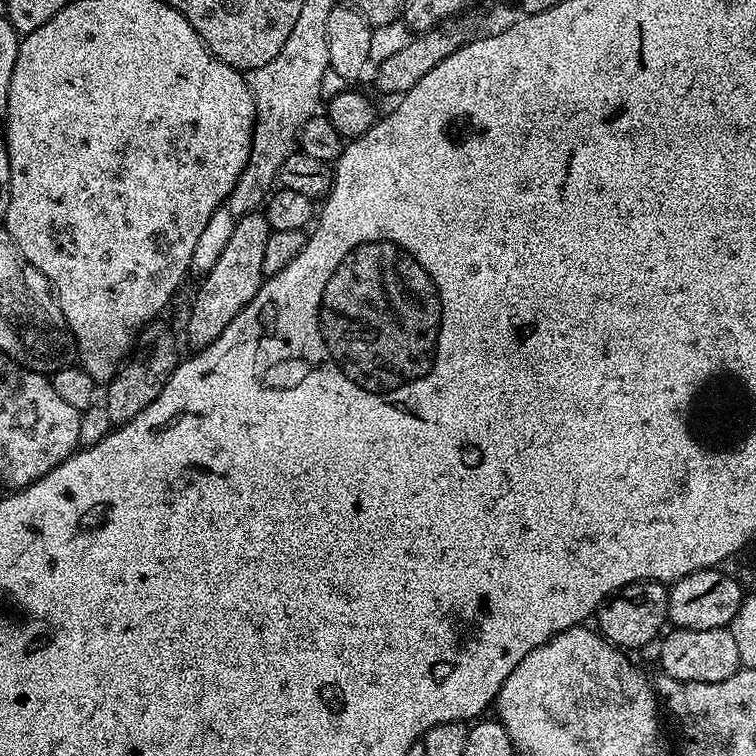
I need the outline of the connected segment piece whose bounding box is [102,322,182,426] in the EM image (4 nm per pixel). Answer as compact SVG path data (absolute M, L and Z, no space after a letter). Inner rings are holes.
M153 322L143 328L130 353L131 358L121 364L116 377L106 385L108 397L103 397L102 405L109 411L113 425L119 426L130 422L130 418L138 418L138 414L142 414L142 410L146 410L146 406L150 406L150 402L162 394L162 386L166 386L170 374L174 374L182 359L171 326L160 323Z

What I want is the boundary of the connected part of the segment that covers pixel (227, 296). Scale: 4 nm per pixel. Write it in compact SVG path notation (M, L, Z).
M257 210L239 217L234 226L234 234L230 234L230 242L226 242L226 250L222 250L218 262L209 272L203 273L200 289L192 300L192 309L188 312L188 344L189 349L199 350L210 346L214 338L234 322L234 318L258 294L265 282L262 270L262 257L266 251L266 238L270 238L272 227L263 211Z

